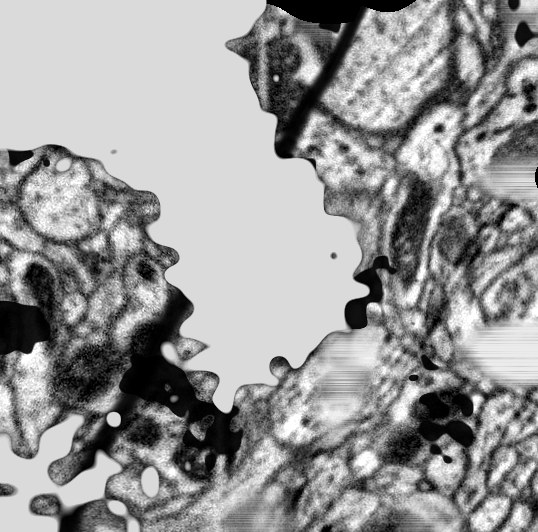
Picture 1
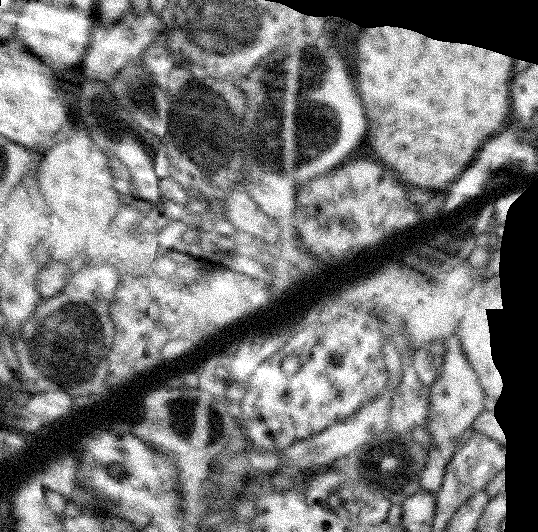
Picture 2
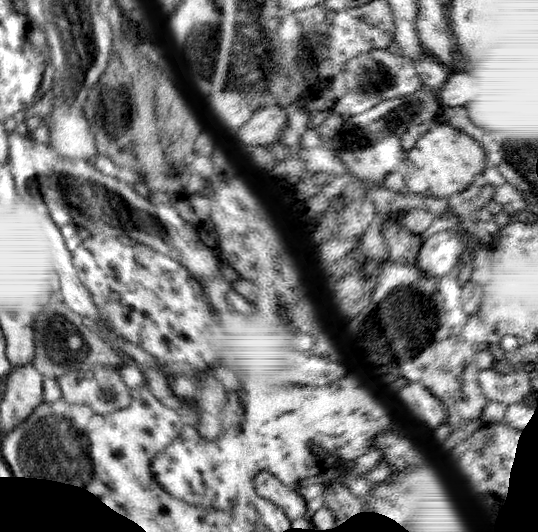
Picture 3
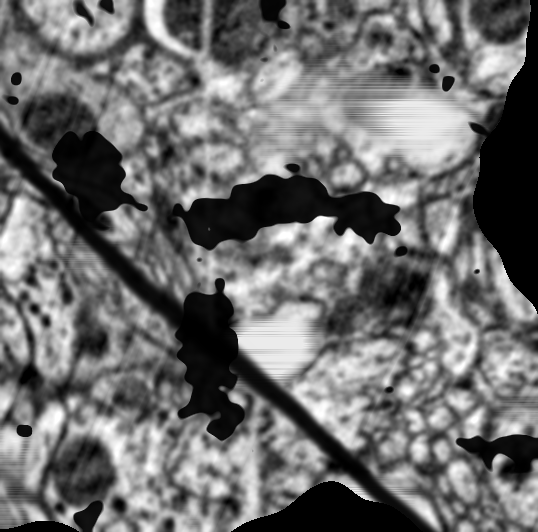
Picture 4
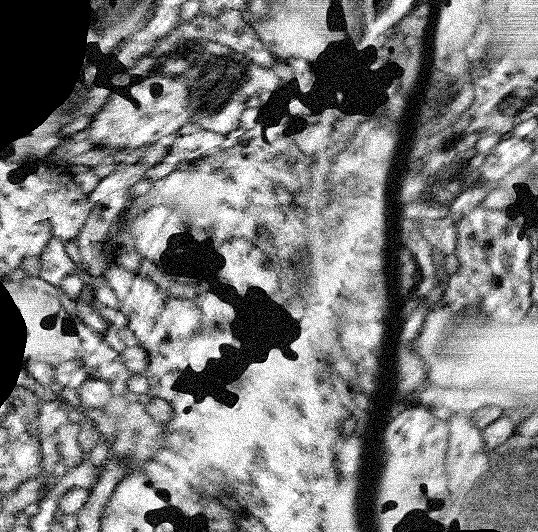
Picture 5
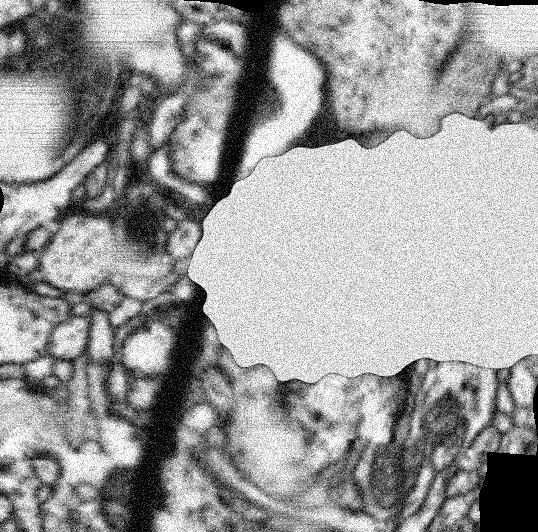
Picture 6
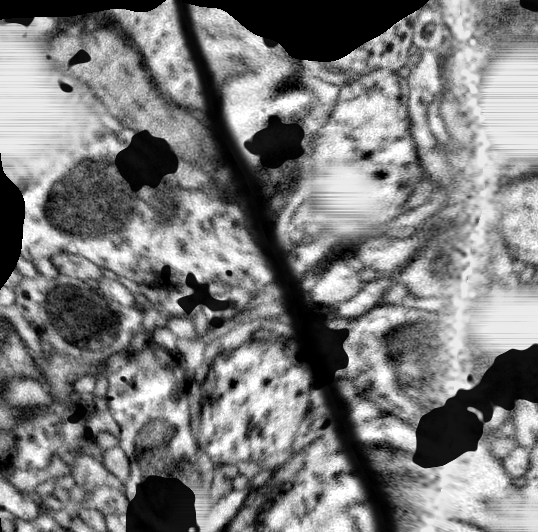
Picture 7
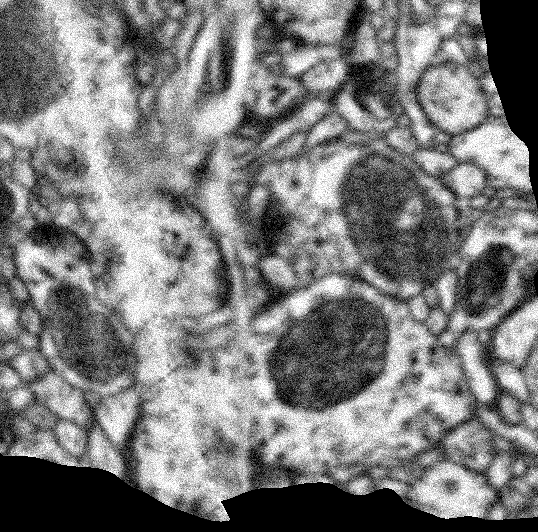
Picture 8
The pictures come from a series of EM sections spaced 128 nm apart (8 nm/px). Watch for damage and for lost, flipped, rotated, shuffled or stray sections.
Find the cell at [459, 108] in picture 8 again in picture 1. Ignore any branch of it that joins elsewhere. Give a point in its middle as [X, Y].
[56, 203]

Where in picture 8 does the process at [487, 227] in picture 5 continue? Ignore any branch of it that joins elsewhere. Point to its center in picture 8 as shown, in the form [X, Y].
[83, 341]

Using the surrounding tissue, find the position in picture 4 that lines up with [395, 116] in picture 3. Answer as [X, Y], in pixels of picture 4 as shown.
[394, 80]

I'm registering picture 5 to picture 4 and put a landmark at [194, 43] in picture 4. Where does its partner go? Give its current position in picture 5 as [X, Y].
[378, 10]

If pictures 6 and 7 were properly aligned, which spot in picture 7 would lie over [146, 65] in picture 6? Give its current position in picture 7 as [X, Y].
[436, 101]

